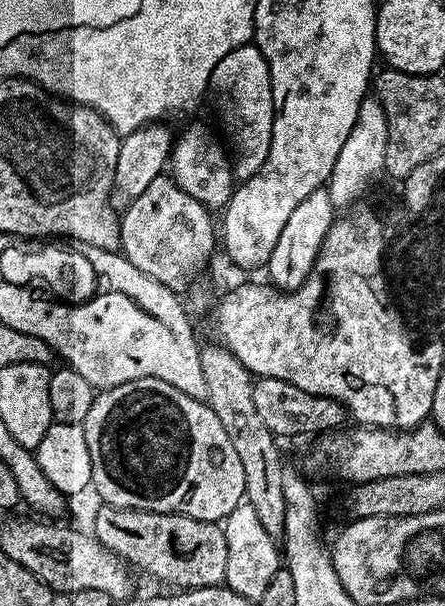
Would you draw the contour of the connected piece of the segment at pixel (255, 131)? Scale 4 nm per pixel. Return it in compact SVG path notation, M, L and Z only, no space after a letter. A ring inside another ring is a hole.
M256 45L231 49L231 53L227 53L219 65L215 65L207 91L210 96L213 94L213 107L225 130L224 138L231 152L233 174L241 181L250 179L259 173L259 169L263 169L263 161L267 161L273 132L271 77L261 50Z

